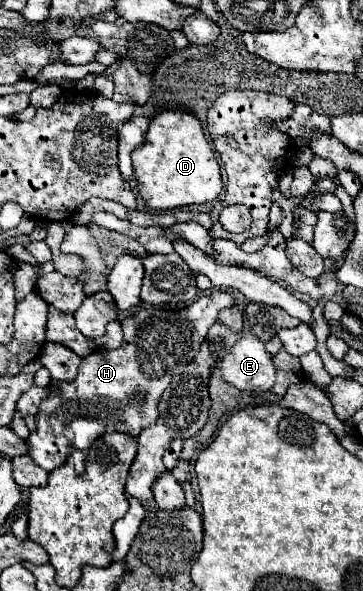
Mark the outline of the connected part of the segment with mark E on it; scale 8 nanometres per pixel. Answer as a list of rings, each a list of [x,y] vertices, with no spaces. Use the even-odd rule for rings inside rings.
[[[243,335],[221,363],[225,381],[247,391],[269,391],[275,383],[275,367],[265,345],[255,335]]]

